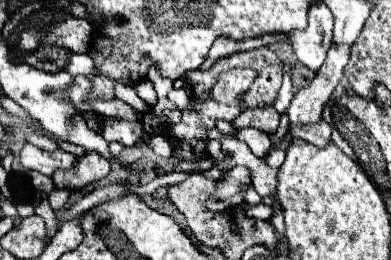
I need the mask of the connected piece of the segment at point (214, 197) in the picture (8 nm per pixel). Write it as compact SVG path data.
M237 166L237 168L227 170L221 178L215 180L215 192L205 202L207 210L221 212L221 210L227 210L229 204L243 202L241 186L251 183L250 171L244 166Z

